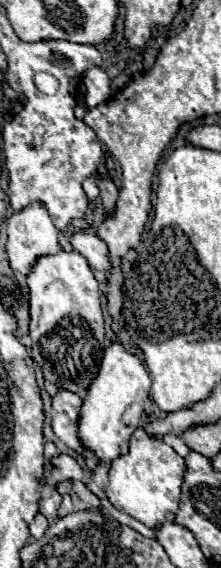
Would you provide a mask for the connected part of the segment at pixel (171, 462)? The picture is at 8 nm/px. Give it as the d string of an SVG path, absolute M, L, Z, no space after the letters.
M138 428L136 434L130 438L128 454L116 458L110 464L108 486L106 486L108 500L120 512L126 512L128 516L140 520L148 528L158 530L162 524L172 522L178 512L184 470L186 470L186 462L182 456L178 456L160 438L154 438L146 430Z

